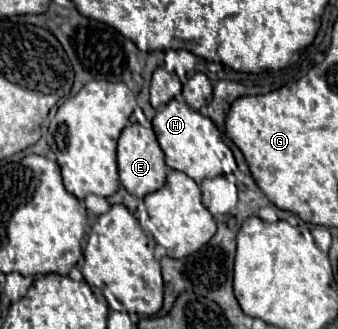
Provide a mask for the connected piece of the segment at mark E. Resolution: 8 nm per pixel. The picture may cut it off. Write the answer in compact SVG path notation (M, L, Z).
M129 124L123 128L123 132L117 140L117 164L119 164L121 185L125 186L125 190L129 194L133 194L137 198L151 194L165 184L167 164L165 164L163 150L159 148L155 132L149 128L143 128L141 124Z

